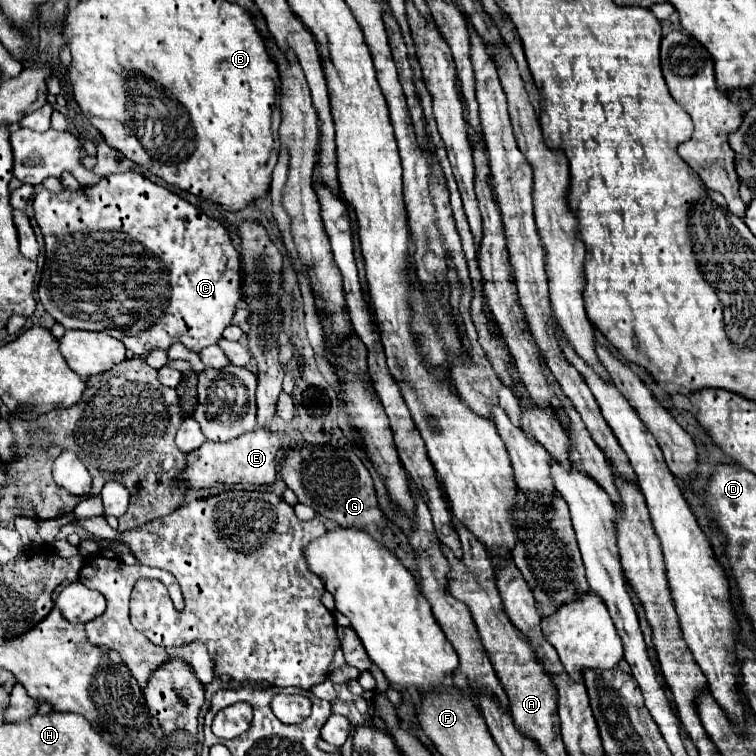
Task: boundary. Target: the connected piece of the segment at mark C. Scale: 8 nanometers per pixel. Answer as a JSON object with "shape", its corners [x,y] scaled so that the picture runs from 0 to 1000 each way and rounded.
{"shape":[[[167,226],[167,229],[151,229],[138,234],[130,245],[106,250],[106,253],[82,253],[69,255],[63,250],[56,250],[45,261],[45,287],[48,295],[58,311],[61,319],[61,351],[56,358],[56,372],[50,382],[50,393],[58,403],[58,409],[87,435],[114,435],[114,438],[138,438],[153,448],[159,448],[167,462],[172,462],[177,470],[196,470],[204,462],[222,462],[228,454],[241,451],[249,462],[262,464],[272,456],[283,456],[291,446],[296,433],[307,425],[312,398],[317,398],[317,351],[312,340],[312,327],[307,324],[302,306],[286,292],[278,290],[272,282],[267,282],[254,269],[243,266],[241,261],[225,255],[222,250],[201,242],[183,226]]]}

